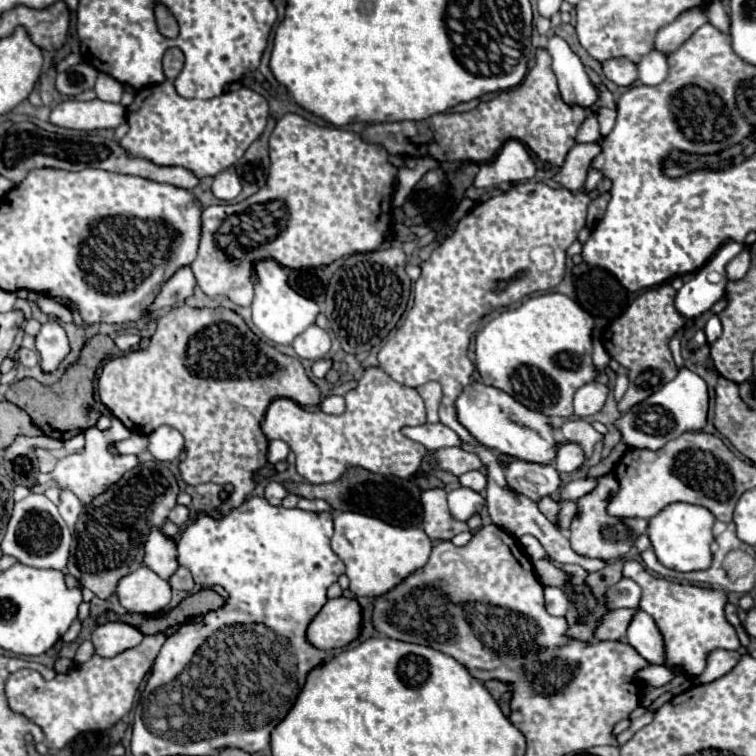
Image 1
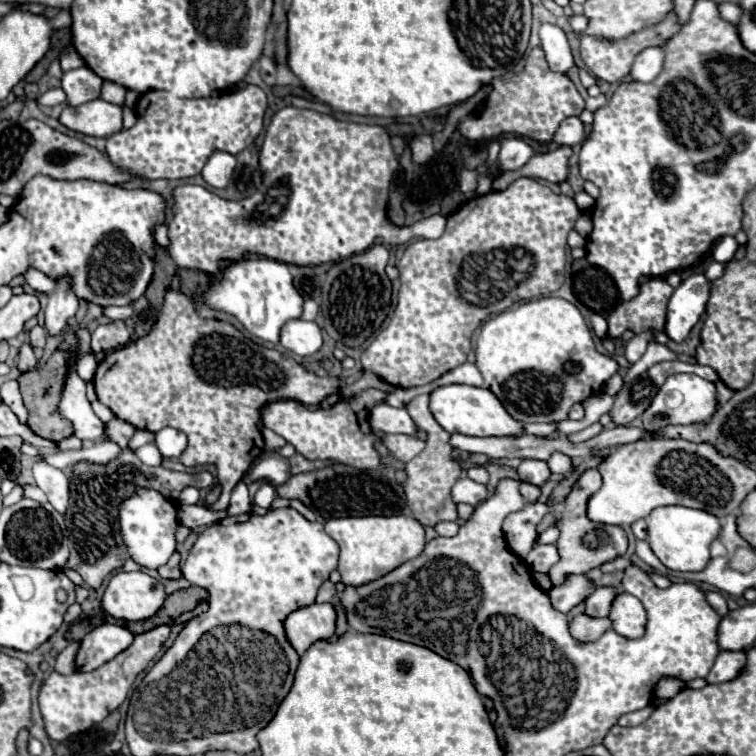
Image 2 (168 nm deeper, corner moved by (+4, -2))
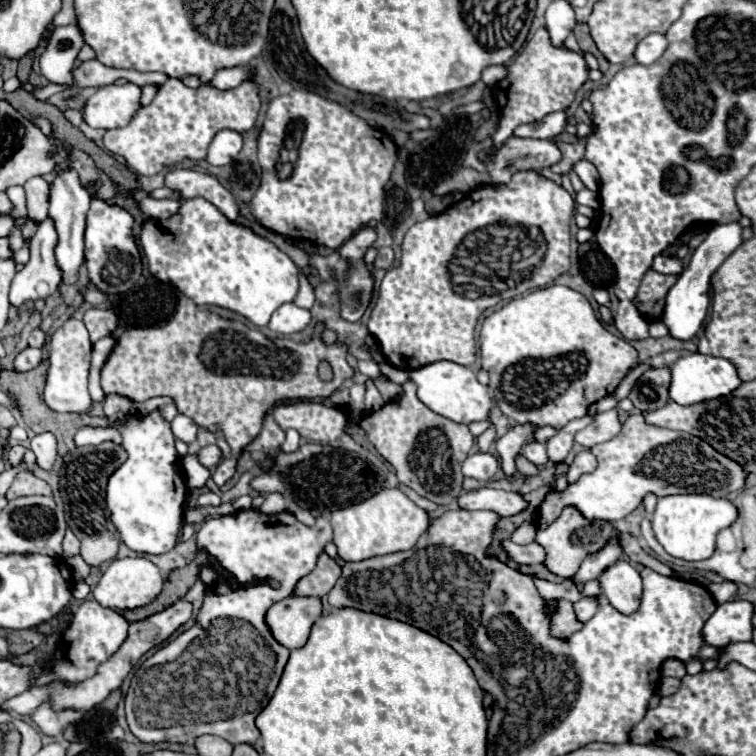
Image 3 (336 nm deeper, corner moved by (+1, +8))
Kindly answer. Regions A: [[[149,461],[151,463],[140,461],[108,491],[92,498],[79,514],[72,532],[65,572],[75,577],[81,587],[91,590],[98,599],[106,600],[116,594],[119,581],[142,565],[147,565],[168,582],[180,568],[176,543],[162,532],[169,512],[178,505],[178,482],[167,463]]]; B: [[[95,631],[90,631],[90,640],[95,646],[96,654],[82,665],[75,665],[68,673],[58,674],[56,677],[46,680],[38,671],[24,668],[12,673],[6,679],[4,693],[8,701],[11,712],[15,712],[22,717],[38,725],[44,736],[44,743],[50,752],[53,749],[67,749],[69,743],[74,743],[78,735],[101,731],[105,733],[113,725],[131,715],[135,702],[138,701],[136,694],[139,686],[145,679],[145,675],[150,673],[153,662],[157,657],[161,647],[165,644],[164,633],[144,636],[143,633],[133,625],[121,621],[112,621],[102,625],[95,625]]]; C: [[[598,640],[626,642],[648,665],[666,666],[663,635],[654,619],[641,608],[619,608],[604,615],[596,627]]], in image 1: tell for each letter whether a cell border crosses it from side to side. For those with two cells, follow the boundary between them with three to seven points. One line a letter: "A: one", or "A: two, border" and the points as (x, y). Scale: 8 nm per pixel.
A: two, border (161, 530), (153, 527), (147, 534), (143, 546), (144, 564)
B: two, border (144, 636), (135, 646), (122, 650), (113, 656), (95, 654)
C: two, border (636, 610), (626, 629), (626, 641)

